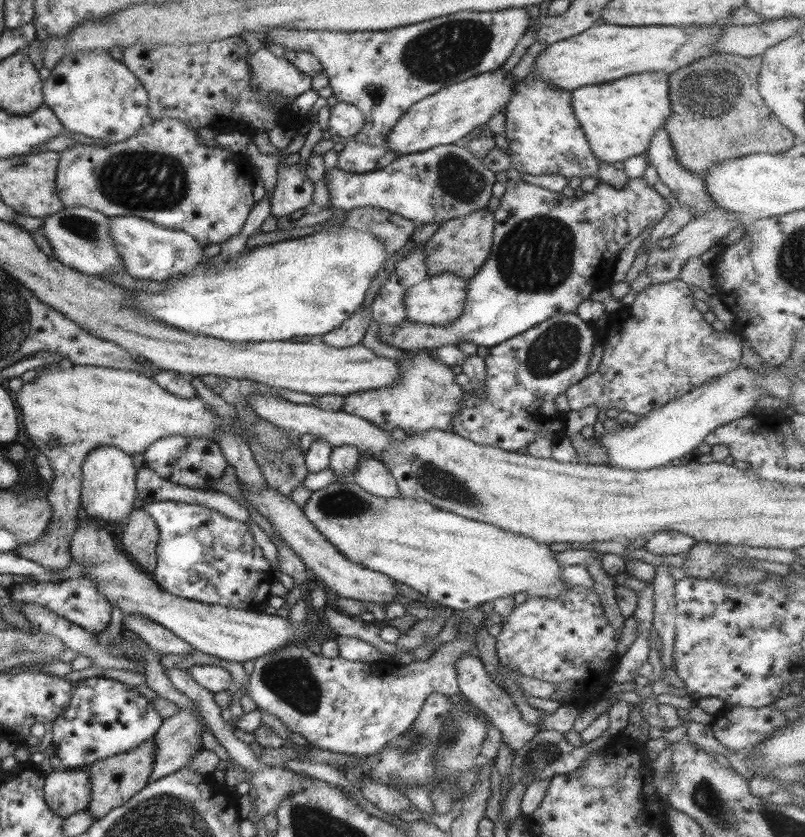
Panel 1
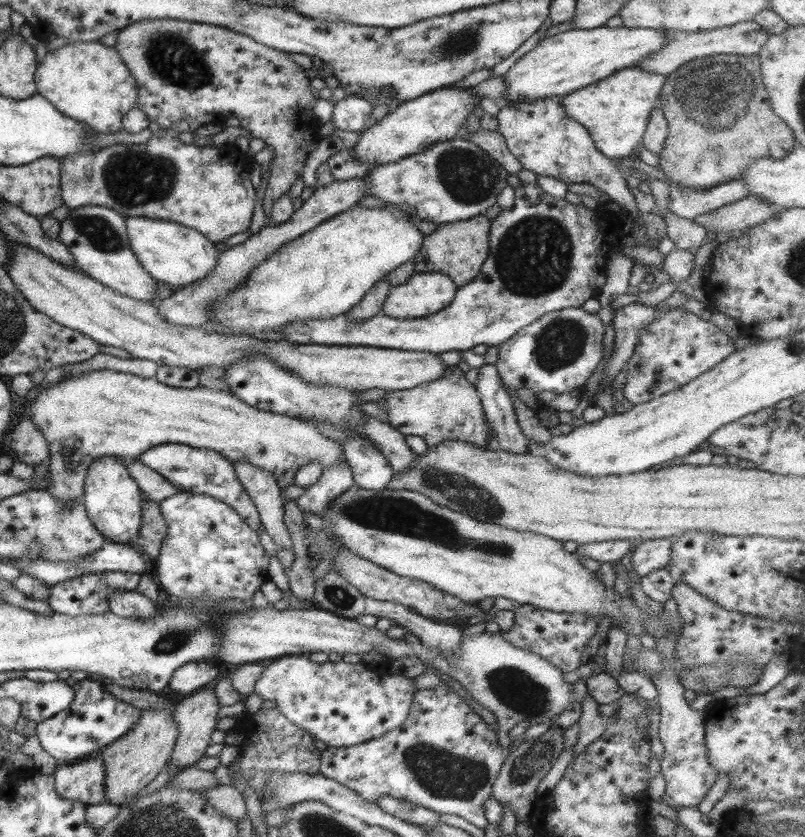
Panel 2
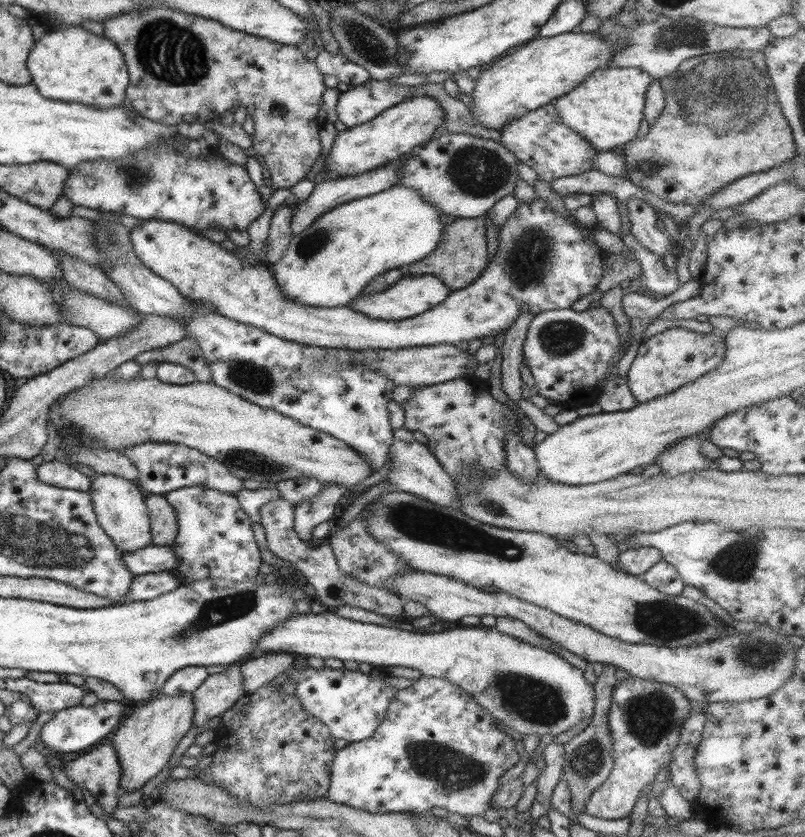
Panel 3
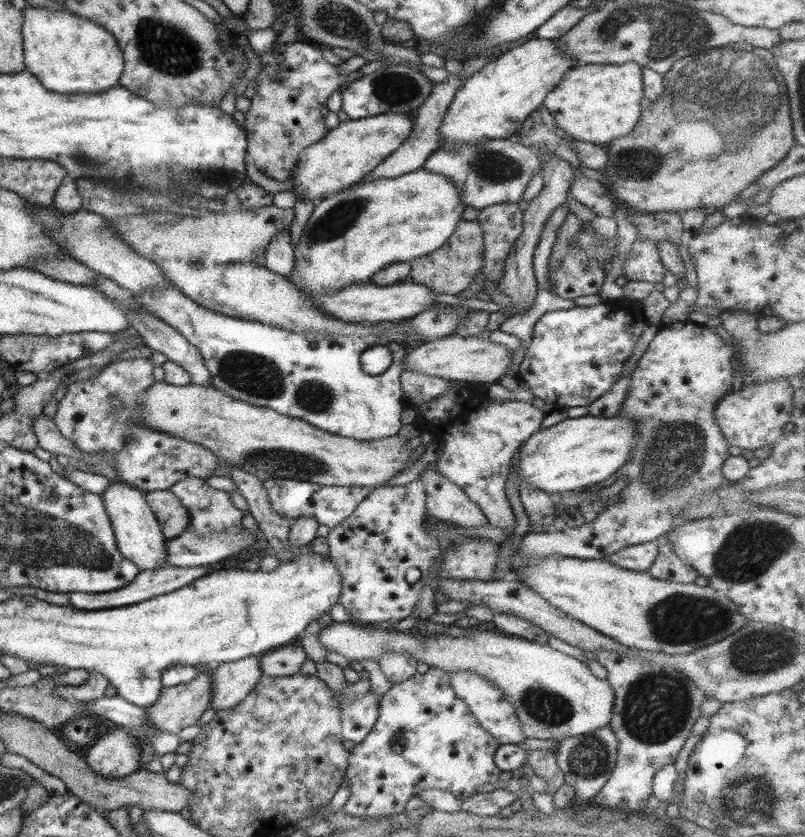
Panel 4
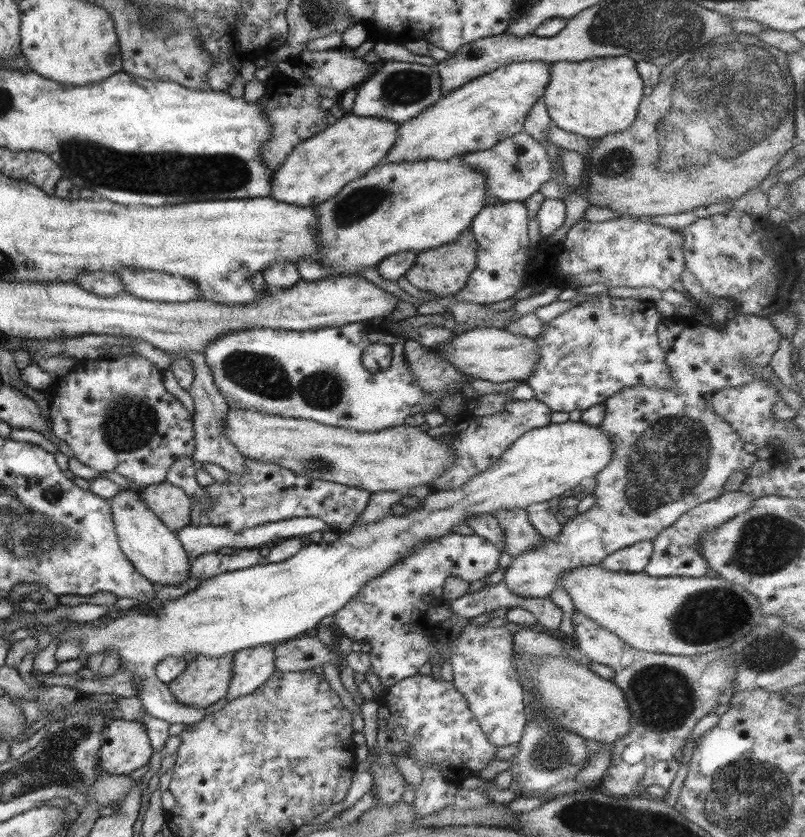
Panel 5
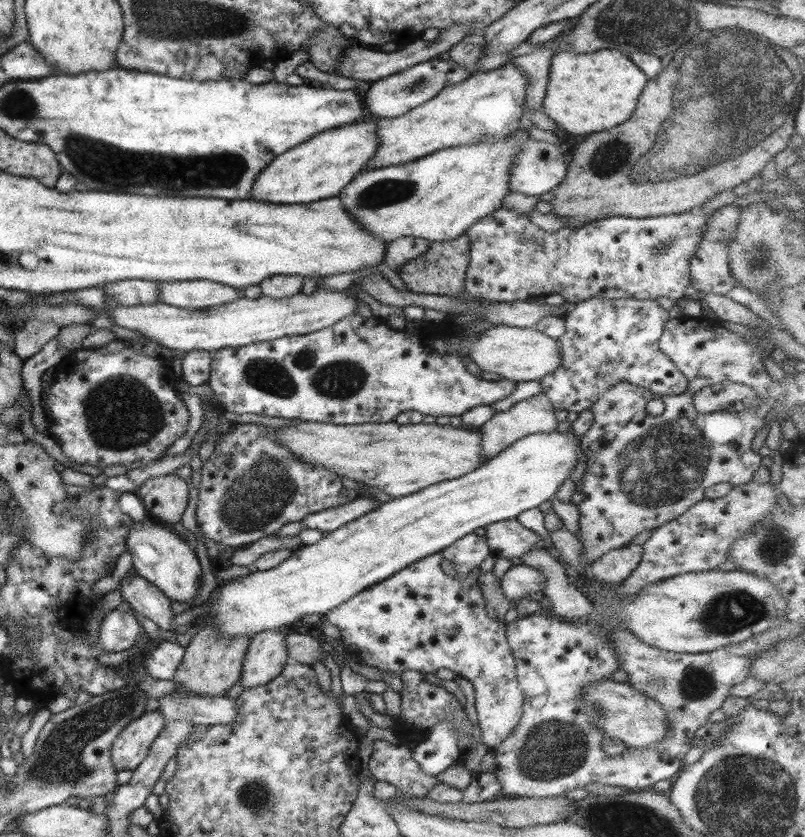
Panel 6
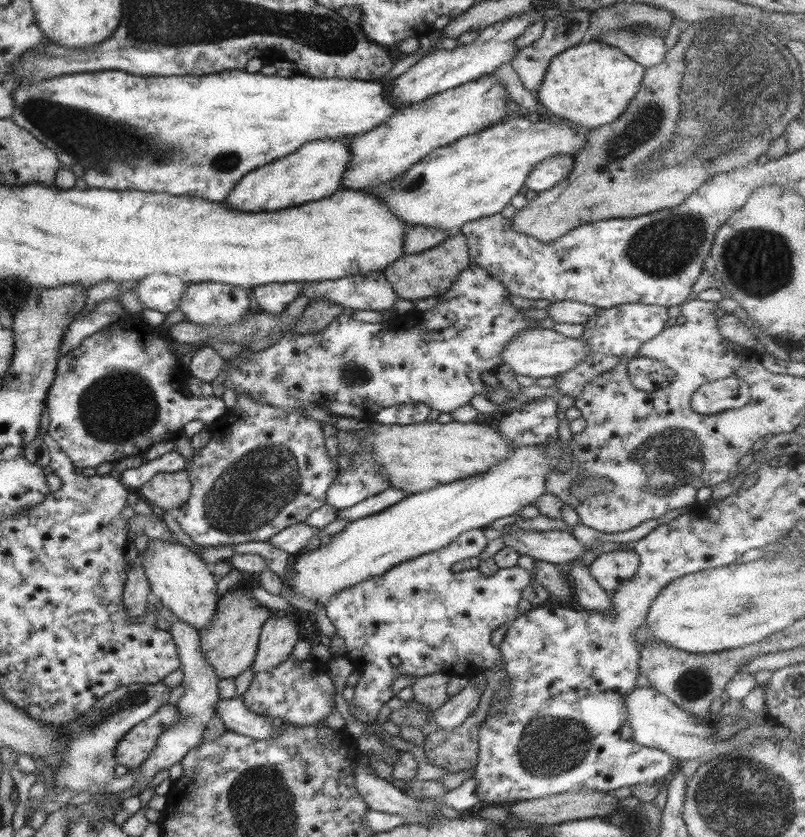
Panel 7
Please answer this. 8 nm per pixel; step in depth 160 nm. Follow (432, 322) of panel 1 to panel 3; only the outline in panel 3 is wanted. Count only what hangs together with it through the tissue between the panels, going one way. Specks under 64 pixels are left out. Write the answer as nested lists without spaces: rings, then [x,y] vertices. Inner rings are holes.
[[[408,276],[402,277],[398,282],[395,282],[393,286],[387,287],[387,290],[354,298],[347,307],[367,315],[367,318],[383,319],[384,321],[391,319],[392,321],[396,321],[411,318],[429,310],[432,306],[443,302],[443,299],[450,291],[451,290],[448,289],[441,280],[435,278],[435,276]]]

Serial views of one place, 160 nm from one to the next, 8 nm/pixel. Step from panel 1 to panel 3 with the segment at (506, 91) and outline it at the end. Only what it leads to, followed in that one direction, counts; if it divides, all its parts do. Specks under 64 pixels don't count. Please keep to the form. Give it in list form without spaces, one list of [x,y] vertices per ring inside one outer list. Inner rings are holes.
[[[411,95],[404,98],[401,102],[395,103],[395,106],[382,110],[369,122],[351,126],[335,136],[318,181],[358,175],[397,162],[404,154],[410,154],[411,149],[423,147],[430,142],[442,124],[444,110],[433,97]]]

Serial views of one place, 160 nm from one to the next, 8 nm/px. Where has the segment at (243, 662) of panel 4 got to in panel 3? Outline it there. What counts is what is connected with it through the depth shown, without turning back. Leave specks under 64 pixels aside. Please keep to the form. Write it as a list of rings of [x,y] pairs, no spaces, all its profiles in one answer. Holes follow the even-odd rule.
[[[228,665],[225,673],[209,675],[192,693],[192,726],[198,733],[203,726],[234,705],[244,693],[240,683],[240,665]]]

